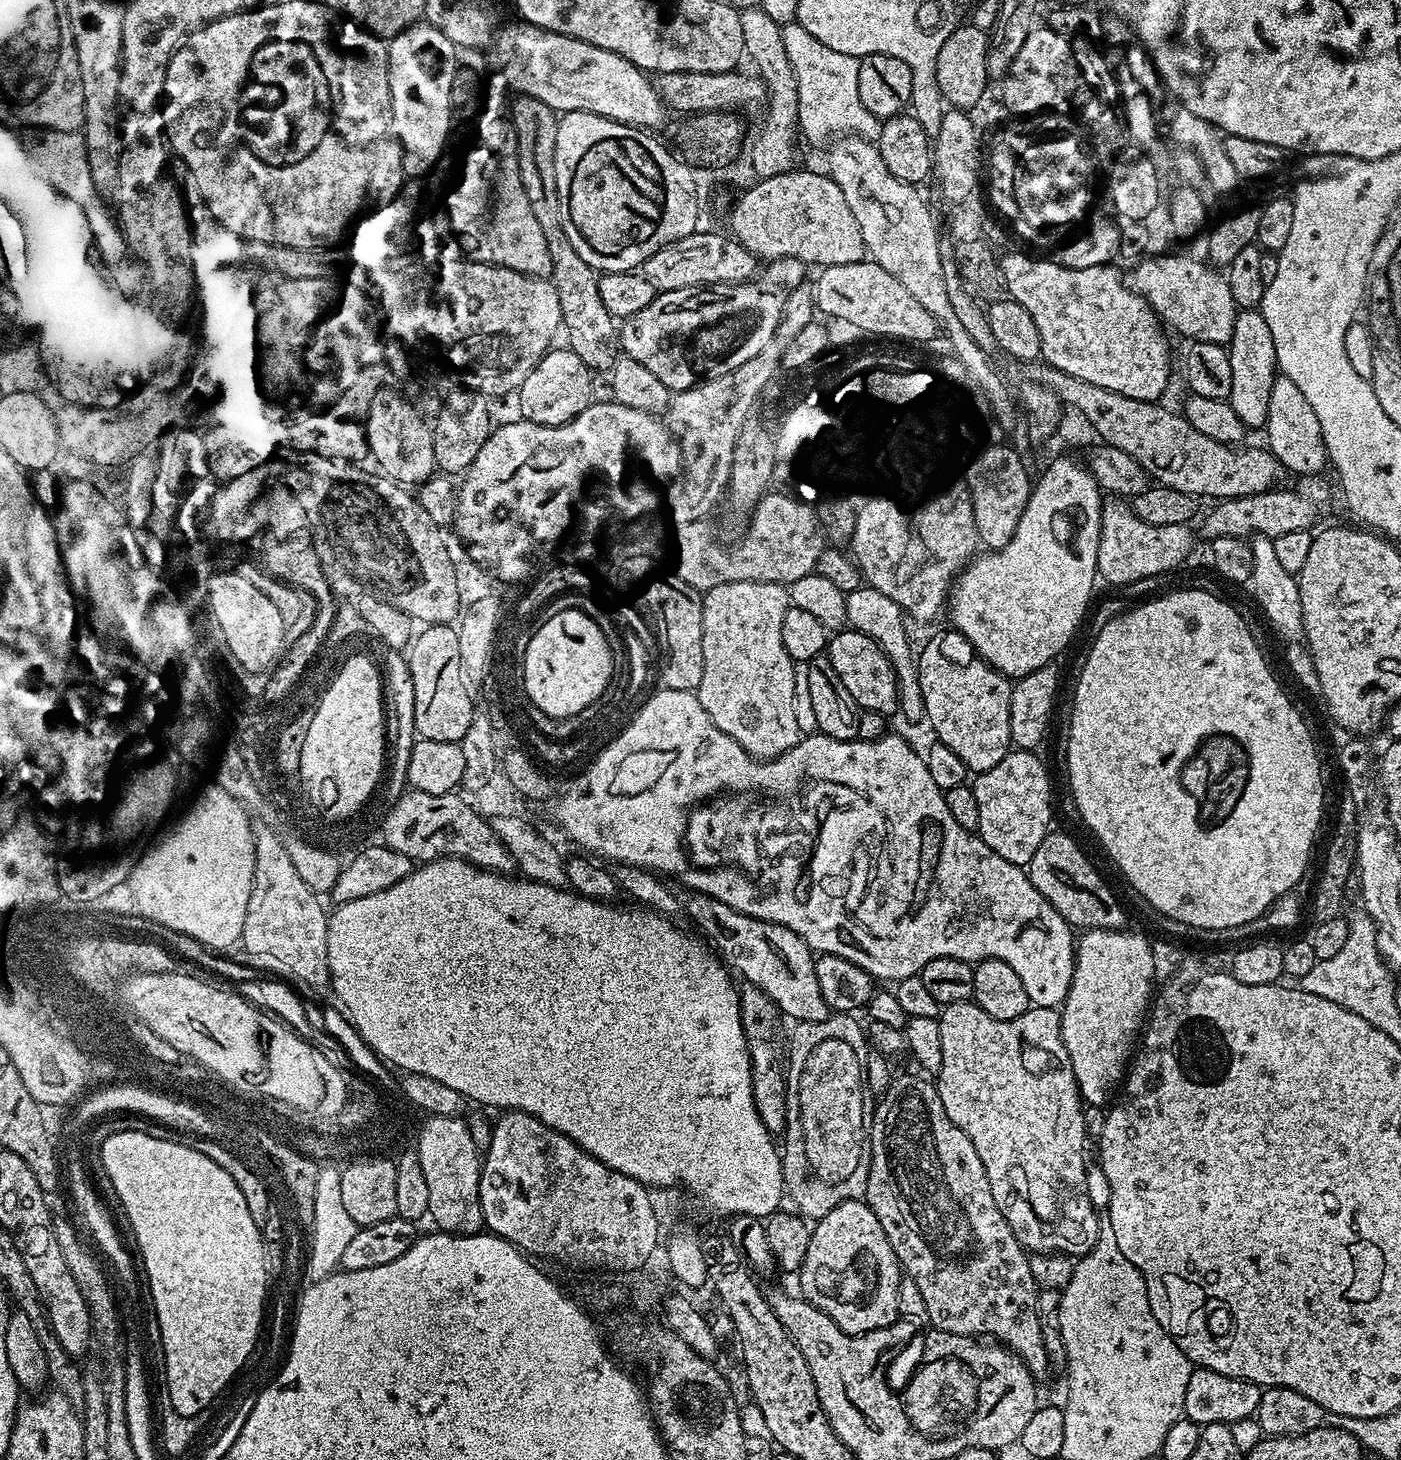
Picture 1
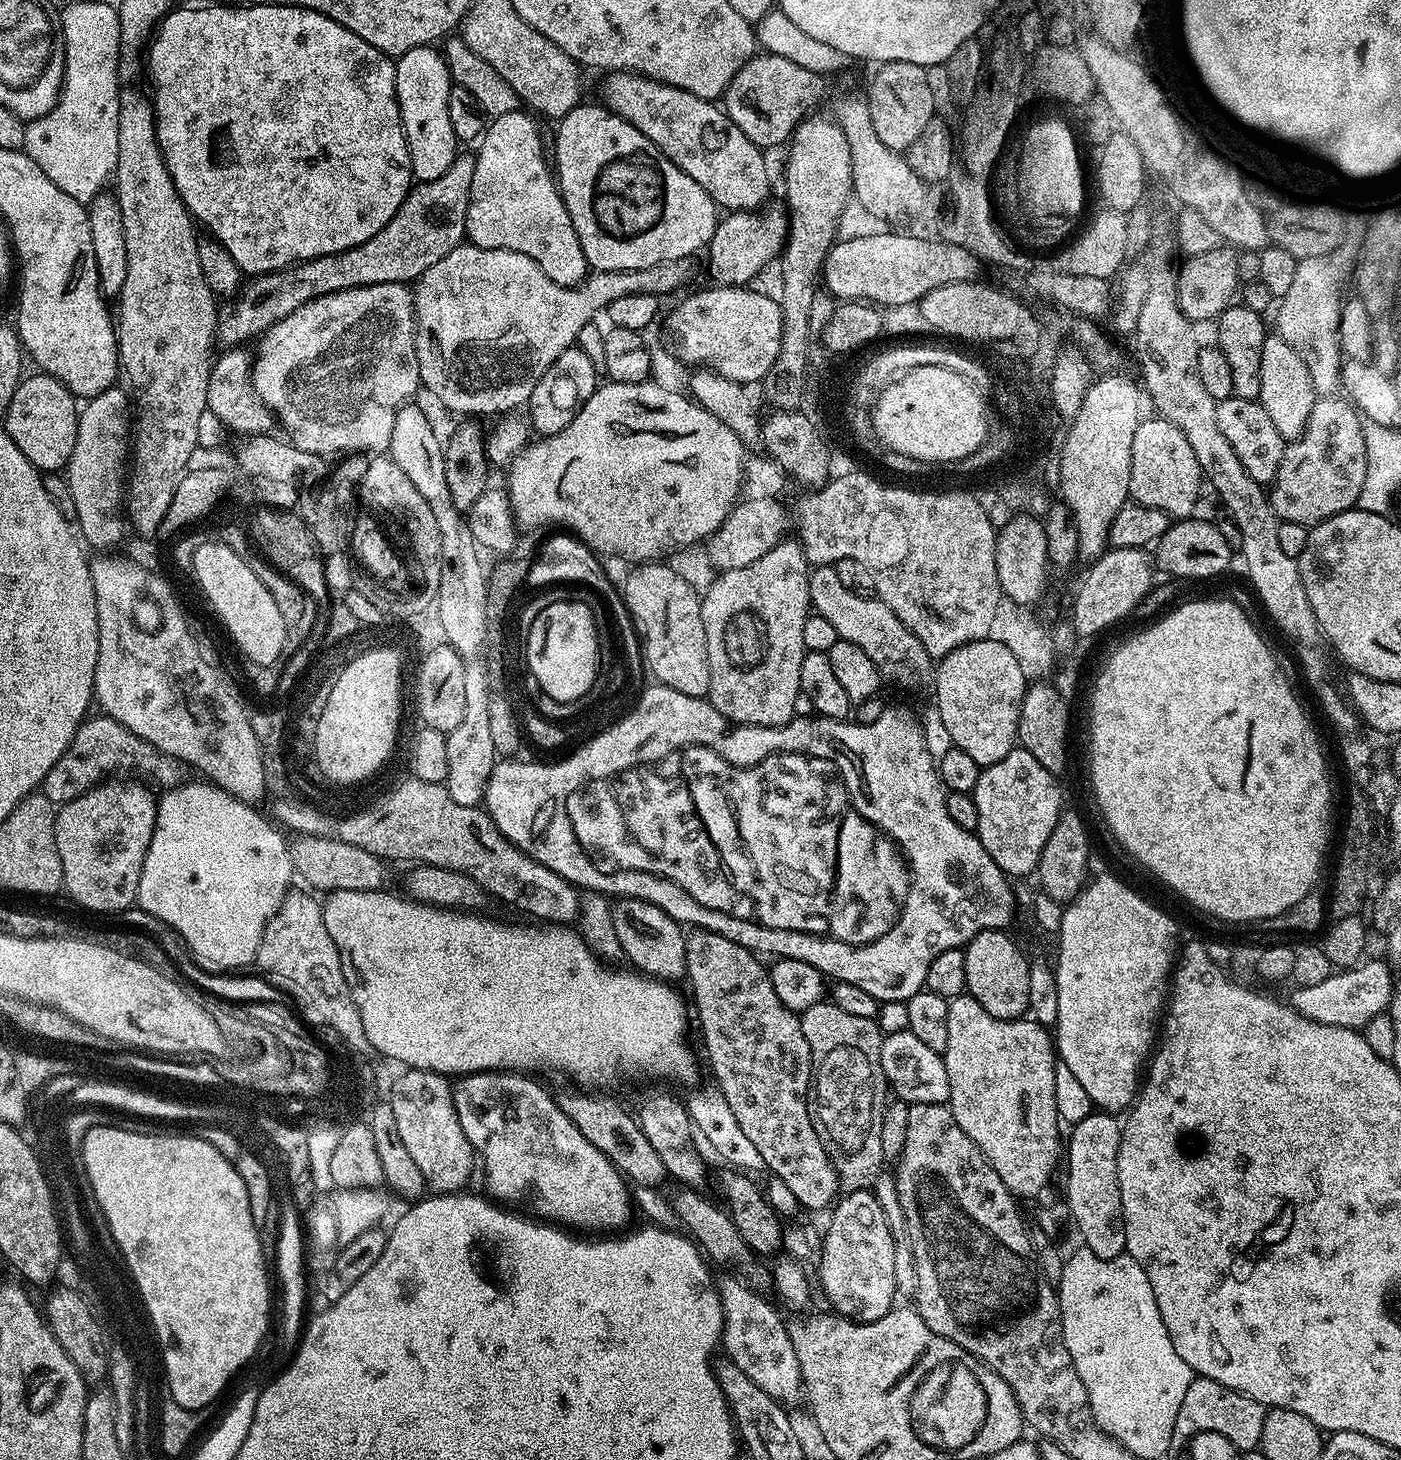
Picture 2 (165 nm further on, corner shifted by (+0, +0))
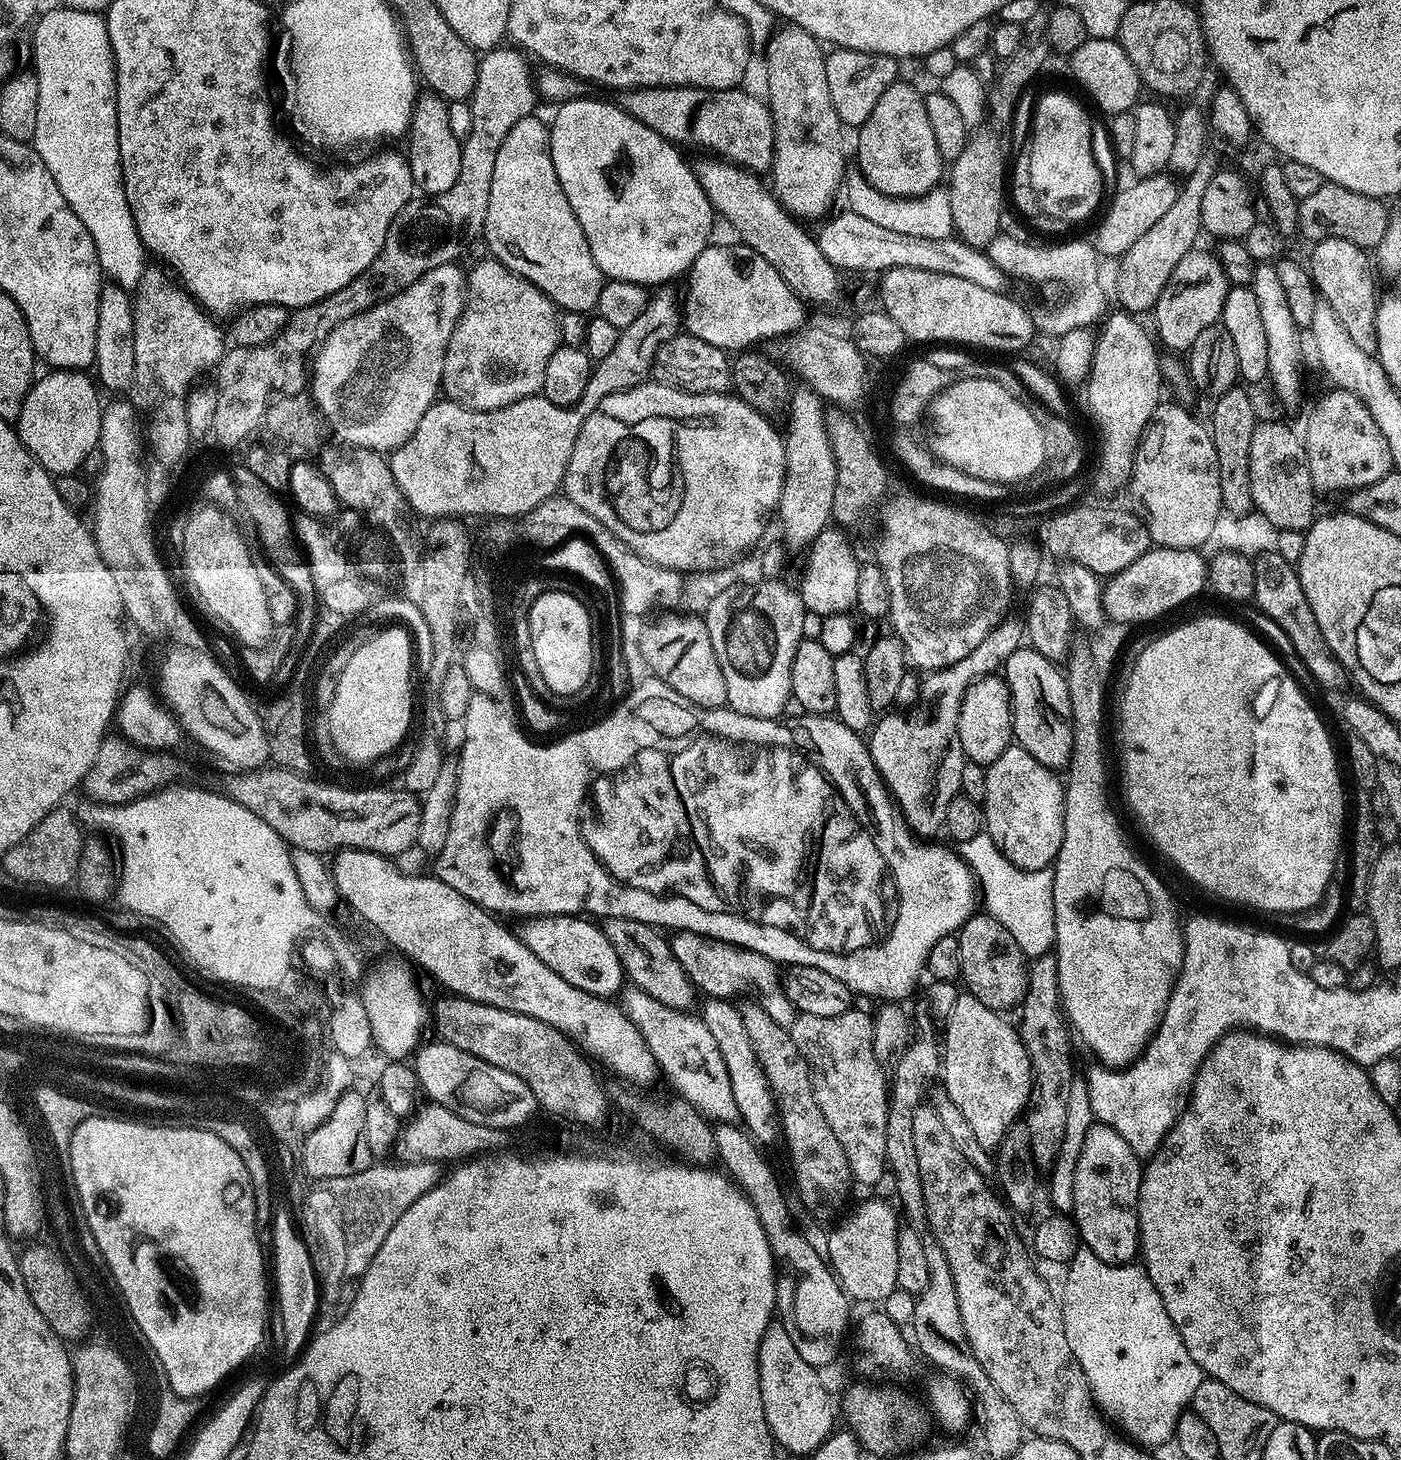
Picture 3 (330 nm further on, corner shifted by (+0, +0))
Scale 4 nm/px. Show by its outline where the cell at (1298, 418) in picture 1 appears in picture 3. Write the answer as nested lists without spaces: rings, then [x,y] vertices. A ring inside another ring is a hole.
[[[1257,263],[1253,270],[1250,287],[1254,290],[1254,298],[1258,301],[1258,311],[1262,314],[1262,327],[1266,336],[1266,362],[1268,363],[1268,384],[1271,385],[1275,398],[1281,405],[1296,408],[1304,396],[1304,384],[1300,381],[1301,329],[1297,327],[1289,303],[1286,302],[1285,289],[1278,279],[1275,263]]]

